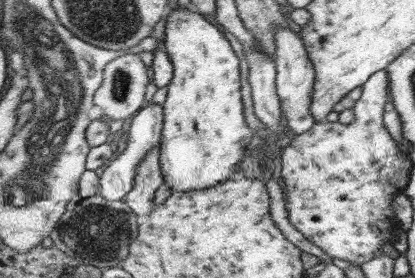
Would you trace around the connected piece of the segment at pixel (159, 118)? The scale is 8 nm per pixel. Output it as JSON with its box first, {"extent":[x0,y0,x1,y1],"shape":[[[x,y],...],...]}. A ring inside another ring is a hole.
{"extent":[100,103,164,201],"shape":[[[148,103],[141,108],[131,120],[131,126],[127,129],[127,142],[120,149],[113,161],[106,165],[101,176],[100,194],[109,201],[121,201],[135,185],[137,168],[144,155],[151,153],[155,146],[161,145],[164,128],[164,104]]]}

